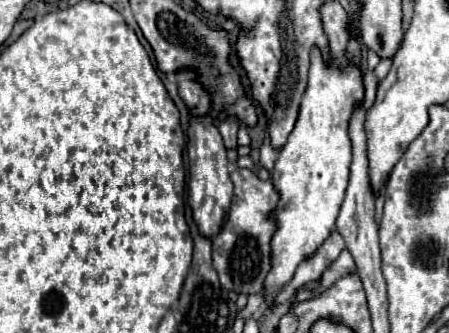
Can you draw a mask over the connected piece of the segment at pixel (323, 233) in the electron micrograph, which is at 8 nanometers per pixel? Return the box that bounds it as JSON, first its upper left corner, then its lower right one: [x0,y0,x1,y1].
[262,34,364,306]

